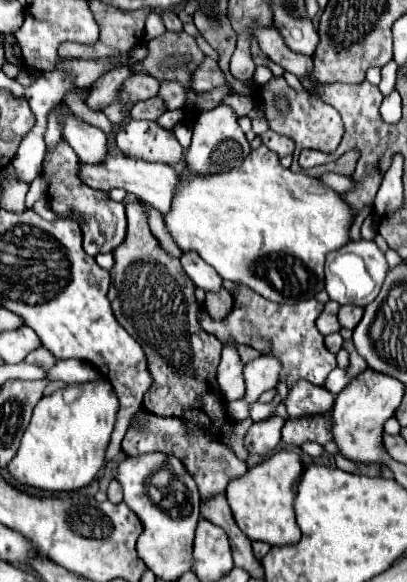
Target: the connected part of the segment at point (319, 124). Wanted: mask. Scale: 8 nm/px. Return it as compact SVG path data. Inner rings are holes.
M272 78L260 92L262 96L262 102L266 104L266 118L268 118L268 124L274 132L278 134L284 134L288 138L292 138L296 142L296 150L294 150L294 162L292 162L292 170L298 172L298 154L306 148L312 148L312 150L320 150L320 152L334 152L344 136L344 124L342 124L342 118L340 114L328 106L328 104L322 104L320 98L308 94L308 92L296 92L292 90L284 78ZM276 96L286 96L288 100L288 112L286 114L280 114L278 108L276 108Z

